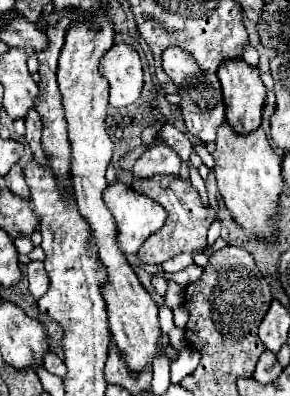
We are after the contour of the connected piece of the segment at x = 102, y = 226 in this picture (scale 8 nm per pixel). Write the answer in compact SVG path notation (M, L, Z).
M108 16L96 22L96 30L86 30L86 26L72 26L68 30L60 58L58 58L58 88L62 94L62 106L66 112L68 138L72 146L72 184L74 200L80 216L90 226L90 242L96 246L96 256L104 266L108 280L102 284L102 298L108 310L108 324L116 346L124 352L124 360L132 372L140 372L146 364L152 364L154 352L158 348L160 324L158 306L152 296L142 288L134 270L126 262L122 250L116 246L116 228L110 210L104 206L102 194L106 190L106 168L112 158L112 140L106 134L104 118L108 106L108 82L98 72L100 56L104 56L114 44L114 28Z

